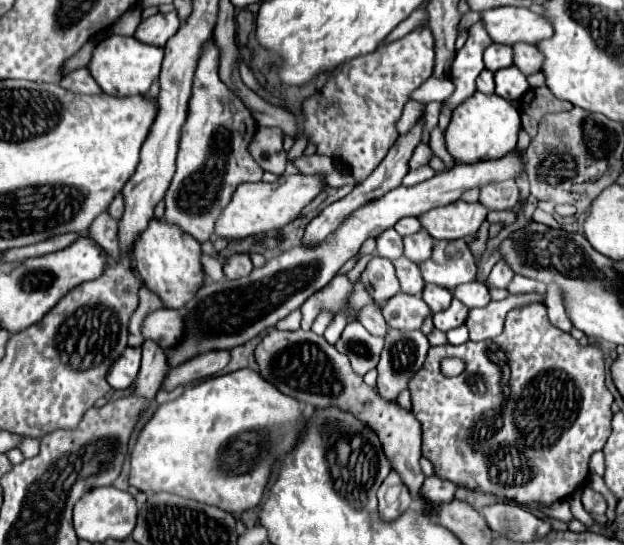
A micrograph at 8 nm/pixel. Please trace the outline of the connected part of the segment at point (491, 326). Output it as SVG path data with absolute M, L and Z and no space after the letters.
M509 295L503 301L491 301L487 307L481 309L471 309L465 325L469 327L471 341L483 341L483 339L493 339L503 331L503 321L505 315L513 307L529 305L541 301L541 295Z

